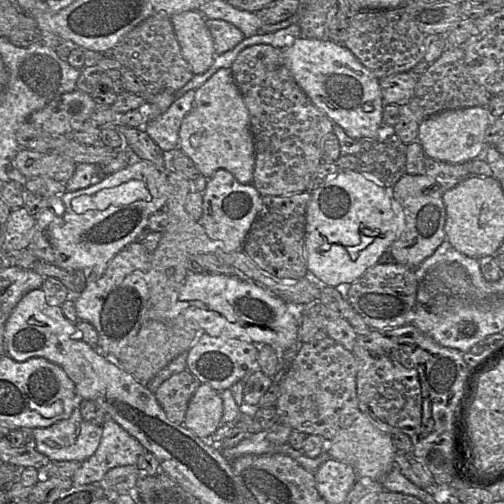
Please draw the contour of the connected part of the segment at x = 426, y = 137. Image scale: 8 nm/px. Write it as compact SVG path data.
M486 107L446 110L419 123L418 142L429 158L446 163L464 163L479 157L487 147L486 130L493 121Z

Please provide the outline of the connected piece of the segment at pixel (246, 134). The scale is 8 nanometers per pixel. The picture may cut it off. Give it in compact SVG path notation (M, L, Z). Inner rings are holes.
M231 68L219 69L196 89L192 109L181 124L179 148L206 178L223 168L231 172L239 182L252 183L255 145L250 128L250 115Z

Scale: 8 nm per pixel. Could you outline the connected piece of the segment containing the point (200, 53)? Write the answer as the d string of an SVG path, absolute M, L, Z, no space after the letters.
M192 10L172 16L171 21L182 55L194 75L205 73L217 55L206 18L199 10Z

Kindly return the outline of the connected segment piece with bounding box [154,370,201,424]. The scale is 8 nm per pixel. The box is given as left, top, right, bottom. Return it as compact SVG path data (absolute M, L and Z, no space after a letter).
M188 370L173 374L154 391L167 417L183 424L189 402L201 383Z

